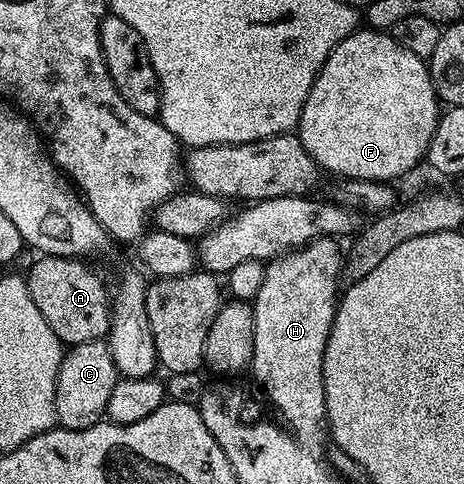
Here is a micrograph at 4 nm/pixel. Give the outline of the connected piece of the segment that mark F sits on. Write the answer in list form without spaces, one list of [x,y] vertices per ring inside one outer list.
[[[360,28],[345,40],[341,40],[341,44],[337,44],[337,48],[333,48],[329,60],[325,60],[317,80],[311,85],[309,100],[305,100],[305,108],[299,117],[297,136],[301,140],[305,152],[309,152],[309,156],[313,156],[313,160],[319,165],[320,171],[327,173],[328,170],[331,174],[339,174],[335,176],[343,180],[360,178],[361,180],[373,180],[374,182],[391,182],[396,180],[395,178],[401,177],[402,174],[409,173],[418,162],[422,163],[426,159],[427,149],[433,140],[433,132],[439,123],[440,113],[441,103],[439,97],[435,95],[435,86],[431,83],[431,71],[428,63],[422,58],[413,56],[413,52],[409,52],[409,48],[401,48],[401,44],[398,40],[392,38],[390,33],[370,28]]]

